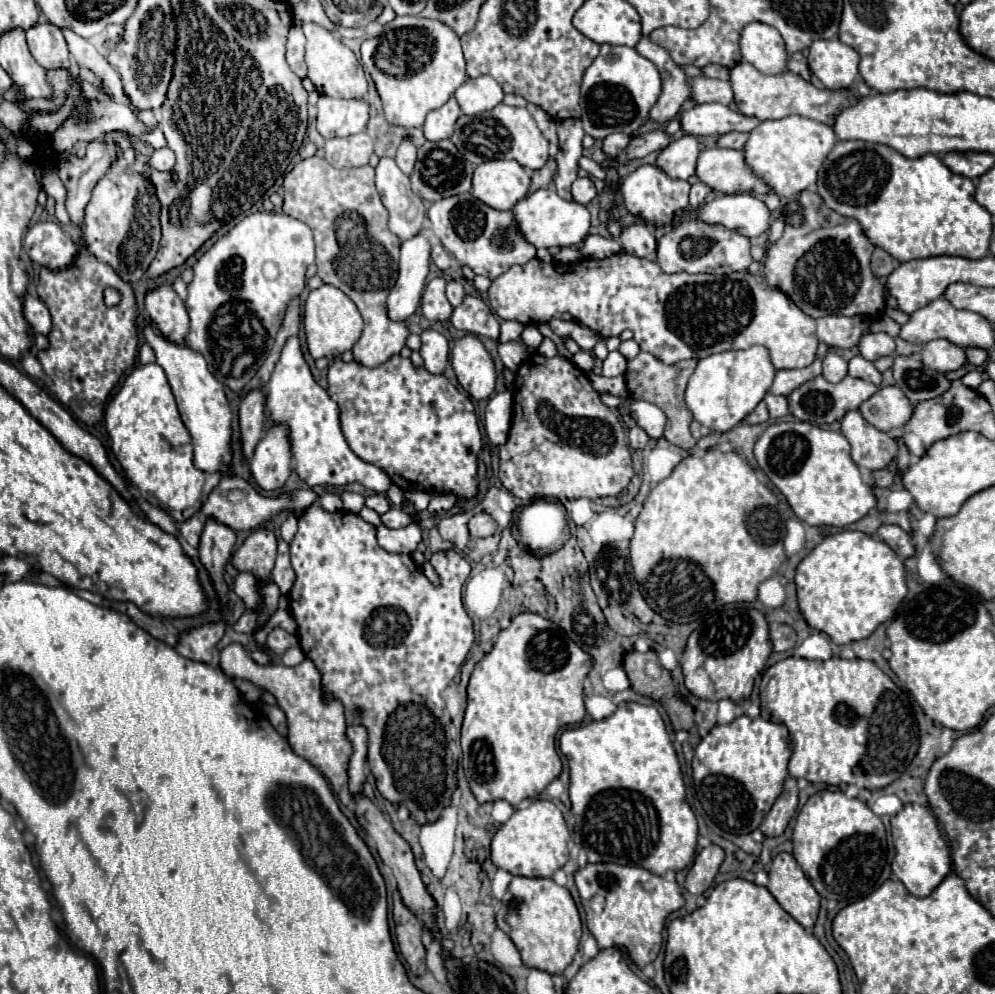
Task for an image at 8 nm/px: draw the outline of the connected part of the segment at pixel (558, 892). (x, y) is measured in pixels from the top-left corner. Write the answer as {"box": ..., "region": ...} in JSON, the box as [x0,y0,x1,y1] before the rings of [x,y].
{"box":[497,876,581,974],"region":[[[513,876],[497,912],[497,926],[517,946],[525,966],[549,974],[561,974],[571,964],[581,938],[581,918],[569,890],[551,878]]]}

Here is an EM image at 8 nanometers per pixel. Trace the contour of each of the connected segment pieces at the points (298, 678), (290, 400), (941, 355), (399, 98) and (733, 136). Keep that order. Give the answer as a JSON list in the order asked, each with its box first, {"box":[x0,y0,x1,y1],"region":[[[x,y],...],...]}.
[{"box":[219,644,351,806],"region":[[[229,644],[219,652],[219,666],[221,670],[239,680],[247,680],[261,690],[271,692],[277,698],[279,708],[287,716],[287,728],[289,728],[289,744],[293,752],[307,758],[331,784],[335,796],[341,800],[343,806],[347,806],[349,800],[349,788],[347,788],[347,762],[351,756],[351,744],[345,736],[345,716],[343,706],[337,700],[325,702],[321,698],[321,674],[313,666],[311,660],[303,660],[299,666],[283,666],[283,664],[267,664],[261,666],[253,662],[251,654],[241,644]]]},{"box":[265,336,389,494],"region":[[[295,336],[287,340],[265,388],[265,412],[269,424],[273,424],[273,420],[285,420],[285,424],[289,424],[289,444],[293,444],[295,472],[307,486],[345,486],[359,482],[377,494],[385,494],[389,490],[389,476],[375,464],[355,456],[345,442],[339,426],[339,408],[329,398],[327,390],[313,380],[311,370],[301,354],[299,338]]]},{"box":[921,338,967,372],"region":[[[937,338],[923,346],[921,360],[931,370],[951,372],[951,370],[959,370],[967,362],[967,356],[961,346],[945,340],[945,338]]]},{"box":[361,16,467,128],"region":[[[397,16],[385,24],[381,36],[363,42],[361,62],[377,86],[387,122],[405,128],[423,126],[427,112],[441,108],[467,80],[459,36],[447,24],[421,16]]]},{"box":[717,132,749,150],"region":[[[729,132],[729,134],[725,134],[725,136],[719,138],[717,146],[719,146],[719,148],[735,148],[735,150],[743,150],[747,138],[749,138],[747,132]]]}]

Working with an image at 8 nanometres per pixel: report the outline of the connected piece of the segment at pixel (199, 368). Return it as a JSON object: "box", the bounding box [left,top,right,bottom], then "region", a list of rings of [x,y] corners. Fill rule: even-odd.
{"box":[143,322,231,474],"region":[[[153,322],[145,324],[143,336],[145,336],[145,342],[151,346],[151,350],[155,352],[155,358],[157,358],[155,362],[165,370],[169,386],[179,406],[179,414],[187,430],[191,432],[193,446],[195,446],[195,466],[205,472],[223,470],[223,474],[227,474],[231,464],[231,456],[229,456],[231,408],[225,398],[221,382],[217,382],[217,378],[209,372],[205,358],[197,350],[193,350],[187,344],[177,344],[167,340],[163,334],[157,332]]]}

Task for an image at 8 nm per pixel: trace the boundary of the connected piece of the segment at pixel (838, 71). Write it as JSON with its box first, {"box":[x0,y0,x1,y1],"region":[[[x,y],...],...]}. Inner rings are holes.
{"box":[807,38,859,88],"region":[[[839,38],[815,40],[807,60],[825,88],[851,88],[857,78],[859,54],[851,46],[839,42]]]}

